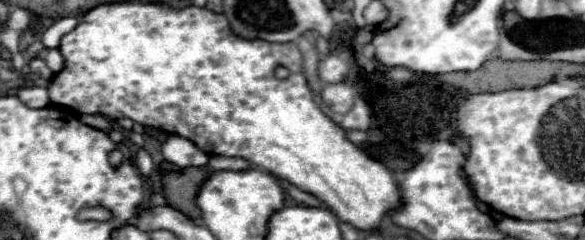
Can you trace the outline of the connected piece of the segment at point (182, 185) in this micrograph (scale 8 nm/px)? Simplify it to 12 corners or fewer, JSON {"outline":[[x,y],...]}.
{"outline":[[207,168],[167,172],[163,182],[169,206],[199,218],[195,198]]}

